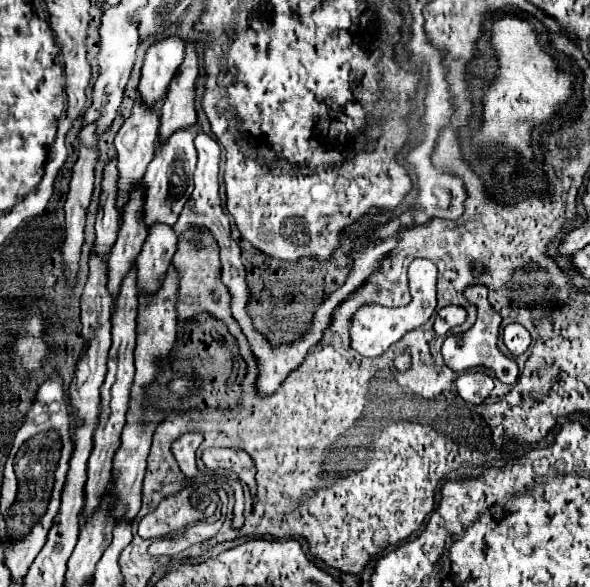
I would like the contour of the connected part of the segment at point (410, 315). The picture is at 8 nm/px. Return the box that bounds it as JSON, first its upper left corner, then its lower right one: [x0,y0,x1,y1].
[350,288,432,356]

